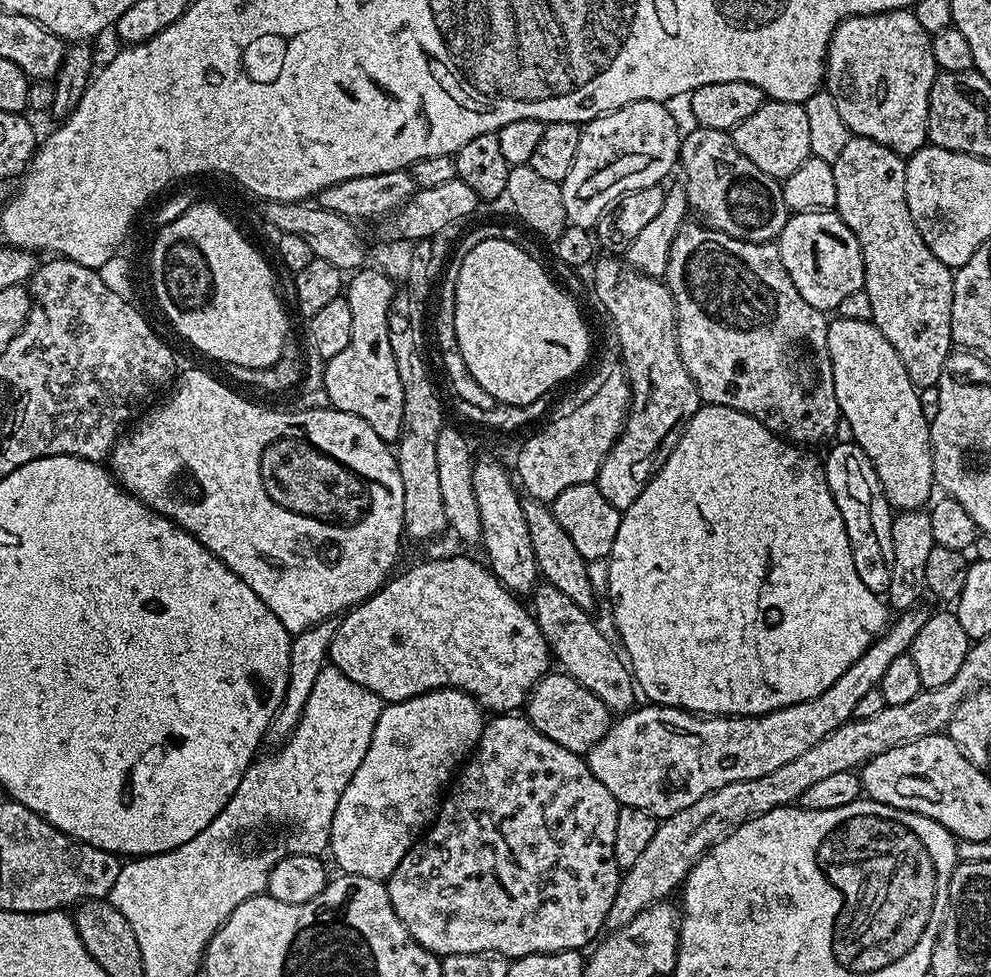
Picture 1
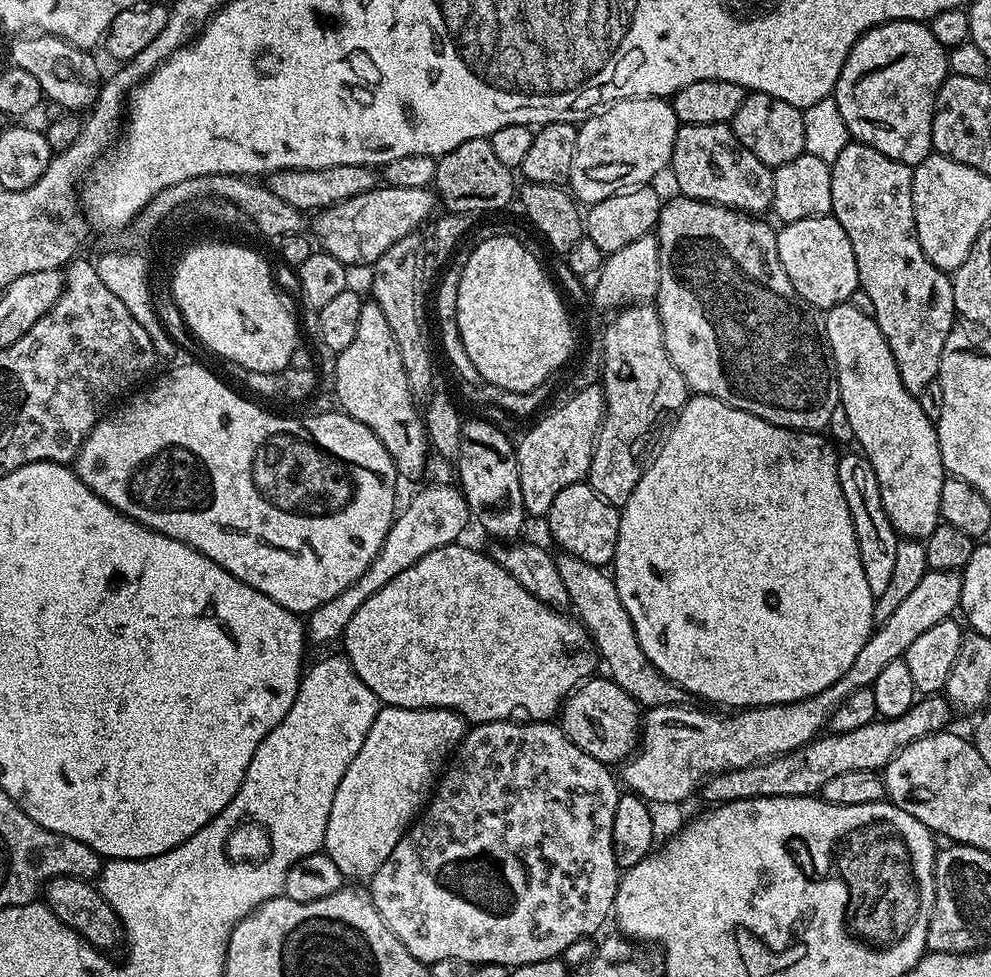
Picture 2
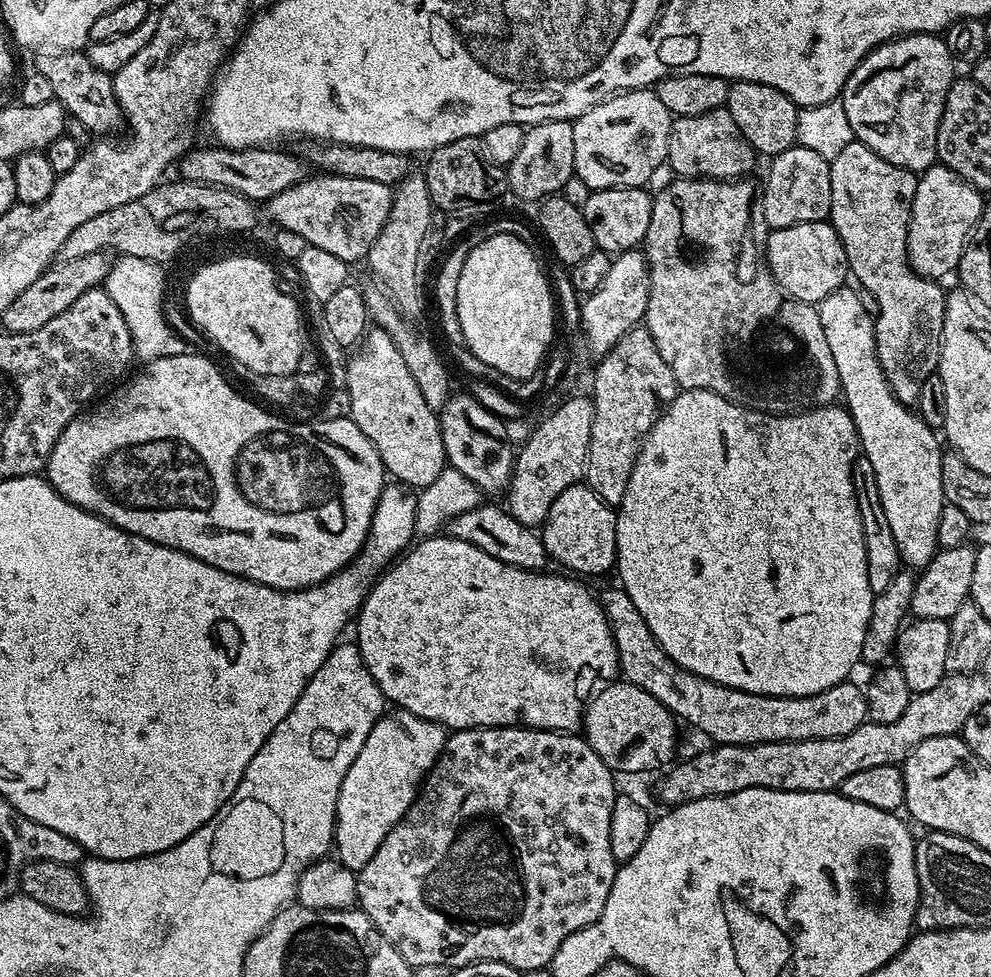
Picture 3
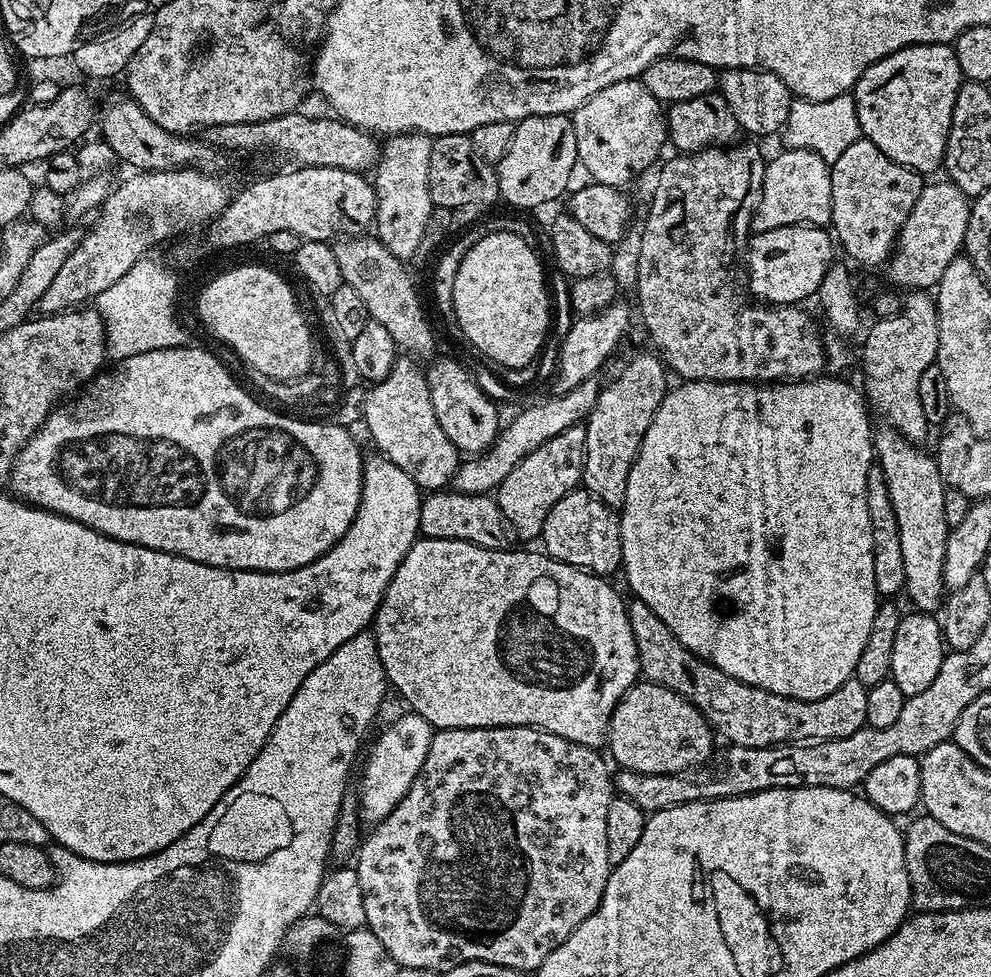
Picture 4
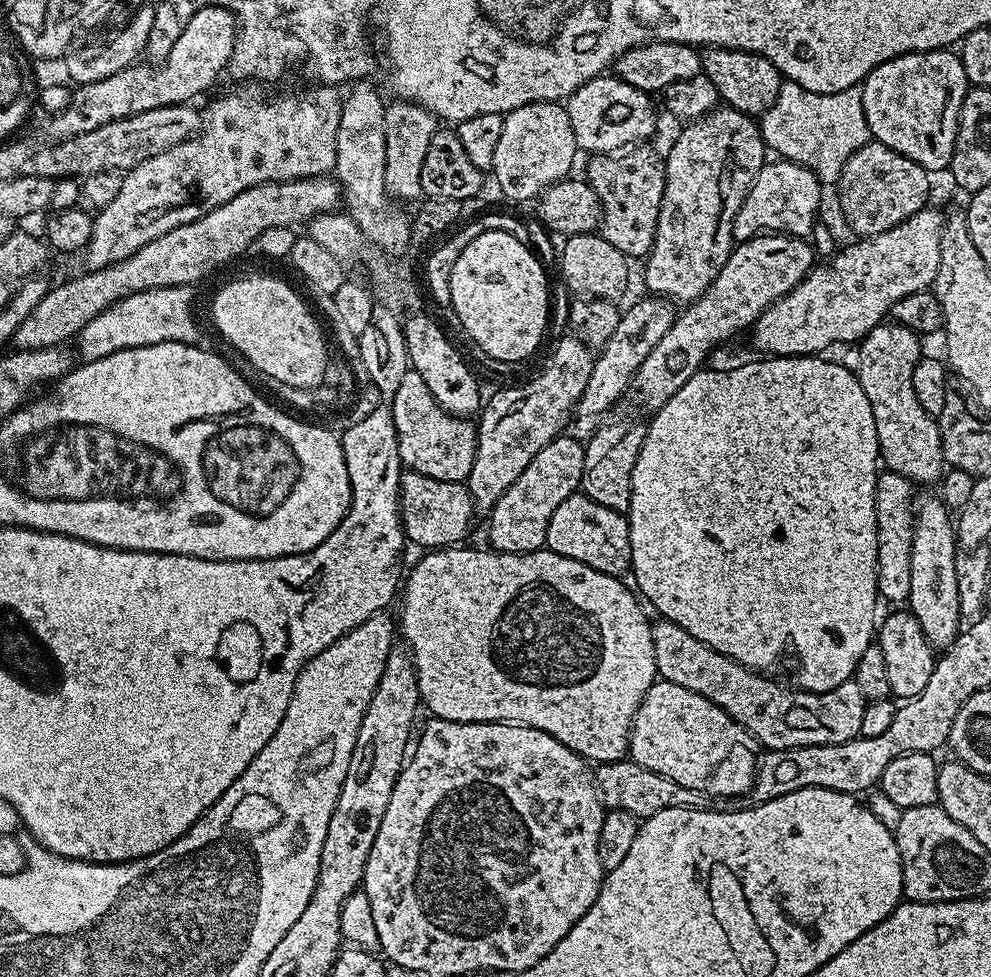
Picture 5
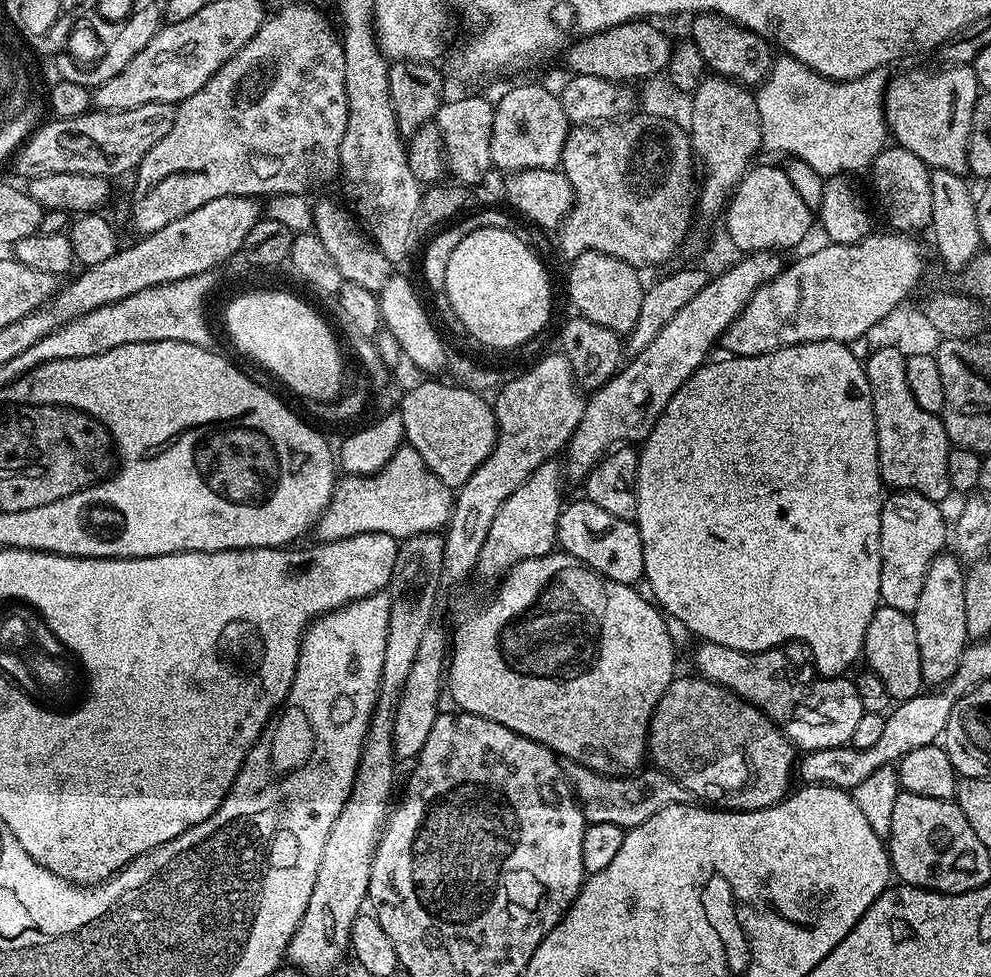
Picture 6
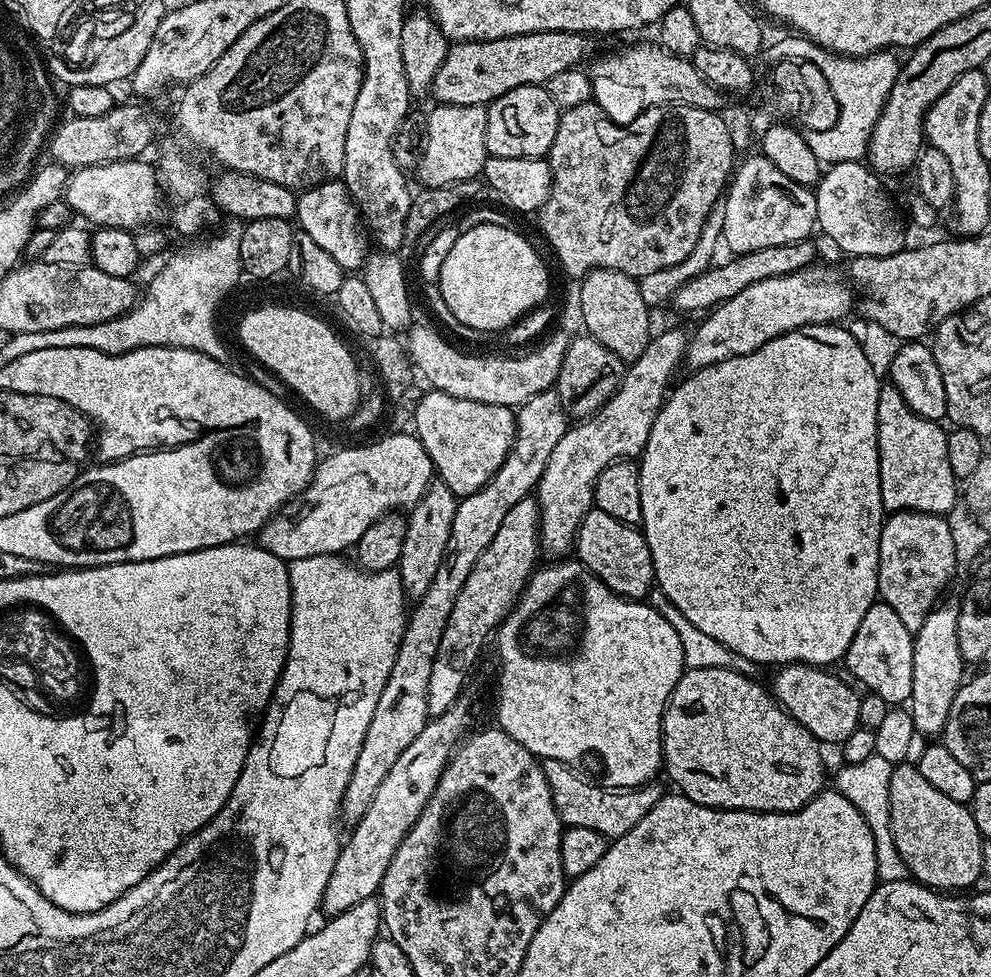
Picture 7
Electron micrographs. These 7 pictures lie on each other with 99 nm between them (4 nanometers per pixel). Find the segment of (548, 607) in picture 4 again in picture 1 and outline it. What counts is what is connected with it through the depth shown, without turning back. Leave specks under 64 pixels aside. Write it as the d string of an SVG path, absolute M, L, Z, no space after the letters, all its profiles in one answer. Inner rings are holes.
M444 556L441 560L424 560L421 564L406 569L401 576L399 574L393 575L384 587L378 589L373 596L369 596L368 599L357 604L340 620L338 630L334 634L334 642L330 642L330 650L328 651L331 667L342 670L342 674L346 674L346 678L350 678L364 688L370 689L374 694L378 694L381 701L384 702L409 700L422 695L424 692L433 692L436 688L457 688L460 692L466 693L467 696L473 696L481 709L487 710L489 713L515 713L519 709L516 707L519 704L521 707L527 701L528 693L532 691L534 685L542 677L547 676L550 671L548 643L544 635L540 633L535 615L527 607L524 609L520 605L523 603L513 593L509 592L508 587L494 575L491 568L485 566L481 561L480 564L468 556Z

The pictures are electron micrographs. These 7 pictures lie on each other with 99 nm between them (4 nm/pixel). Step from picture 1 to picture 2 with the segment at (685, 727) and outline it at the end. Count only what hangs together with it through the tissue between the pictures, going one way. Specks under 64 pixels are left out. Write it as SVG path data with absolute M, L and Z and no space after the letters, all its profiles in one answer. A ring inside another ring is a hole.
M928 571L917 588L899 604L898 610L894 610L894 614L890 614L890 618L879 624L868 637L866 646L858 650L858 658L854 658L850 670L846 670L838 682L805 700L724 714L728 716L715 716L712 712L699 712L696 708L679 704L647 709L642 716L640 743L622 764L623 787L652 806L676 804L686 799L695 788L697 791L711 776L729 772L732 768L761 764L764 760L773 760L775 756L806 746L825 731L832 712L847 696L854 694L854 690L871 686L878 673L888 663L901 659L924 631L949 619L952 611L955 613L959 609L961 598L960 572Z

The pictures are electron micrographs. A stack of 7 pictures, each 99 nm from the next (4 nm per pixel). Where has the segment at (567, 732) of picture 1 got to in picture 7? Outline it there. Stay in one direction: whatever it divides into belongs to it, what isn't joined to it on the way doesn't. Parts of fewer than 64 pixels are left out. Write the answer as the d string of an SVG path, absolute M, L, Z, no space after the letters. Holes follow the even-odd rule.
M689 668L682 675L678 686L674 686L672 696L664 711L664 763L663 771L677 784L683 795L689 796L696 804L717 810L739 810L742 812L799 812L800 809L815 798L819 792L825 791L824 784L824 756L820 753L821 741L806 730L794 719L785 708L783 708L776 697L772 695L767 687L764 688L758 682L759 679L752 676L744 676L730 668L720 669L692 669Z

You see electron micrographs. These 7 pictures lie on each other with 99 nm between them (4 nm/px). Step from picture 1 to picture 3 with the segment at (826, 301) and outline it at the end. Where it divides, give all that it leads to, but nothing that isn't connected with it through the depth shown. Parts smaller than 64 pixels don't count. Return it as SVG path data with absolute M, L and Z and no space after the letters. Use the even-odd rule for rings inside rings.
M823 220L771 229L766 245L766 263L787 295L814 305L819 305L826 294L838 290L845 283L844 275L847 277L850 272L838 234L831 223Z

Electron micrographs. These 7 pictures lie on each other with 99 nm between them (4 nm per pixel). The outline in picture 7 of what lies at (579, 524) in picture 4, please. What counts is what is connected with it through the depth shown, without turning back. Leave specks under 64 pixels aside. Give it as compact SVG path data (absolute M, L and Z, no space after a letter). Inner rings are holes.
M593 507L591 512L582 518L580 529L576 532L574 552L579 563L583 564L589 572L600 579L609 590L618 593L626 600L643 601L654 587L656 575L654 574L654 562L650 558L650 546L646 542L643 531L639 527L618 522L618 518L610 518L602 510Z

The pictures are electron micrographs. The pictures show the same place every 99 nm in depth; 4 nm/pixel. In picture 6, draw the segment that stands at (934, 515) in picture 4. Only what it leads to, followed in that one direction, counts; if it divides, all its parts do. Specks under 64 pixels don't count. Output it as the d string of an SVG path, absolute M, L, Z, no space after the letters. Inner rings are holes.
M951 551L941 552L934 558L934 562L930 562L930 570L926 570L926 582L922 582L918 606L910 613L914 634L918 634L918 654L925 685L947 684L958 670L958 662L962 662L964 649L970 643L966 630L965 573L965 565Z

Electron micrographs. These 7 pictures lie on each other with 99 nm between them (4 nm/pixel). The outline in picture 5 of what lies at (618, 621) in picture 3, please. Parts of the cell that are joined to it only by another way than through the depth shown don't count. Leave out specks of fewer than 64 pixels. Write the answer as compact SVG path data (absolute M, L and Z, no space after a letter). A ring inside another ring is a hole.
M657 619L652 626L652 637L659 679L686 686L686 690L710 698L710 702L726 710L726 714L737 720L755 738L757 745L765 749L841 744L860 735L866 701L855 679L842 682L842 686L834 686L829 692L783 688L763 671L739 664L726 654L718 654L718 650L698 642L694 634L669 620Z

